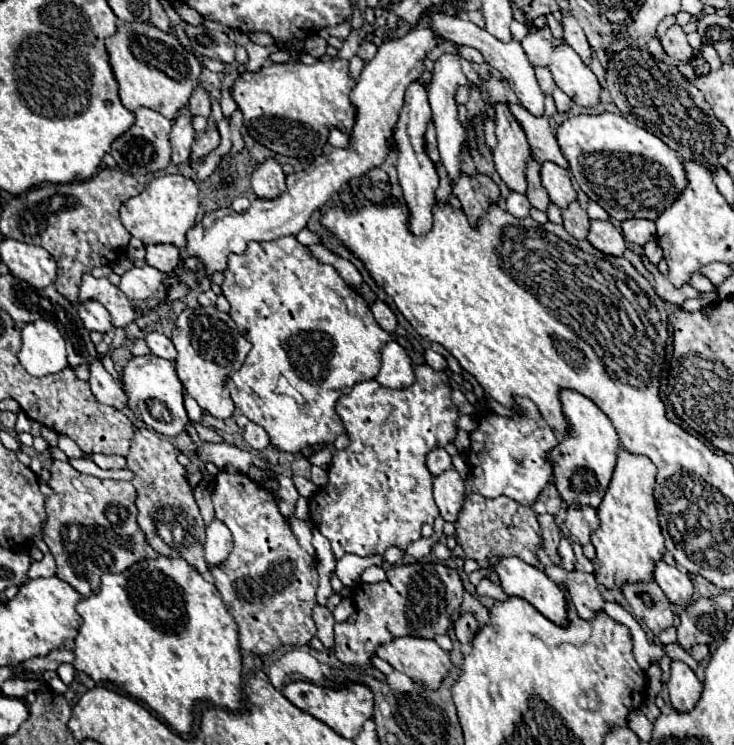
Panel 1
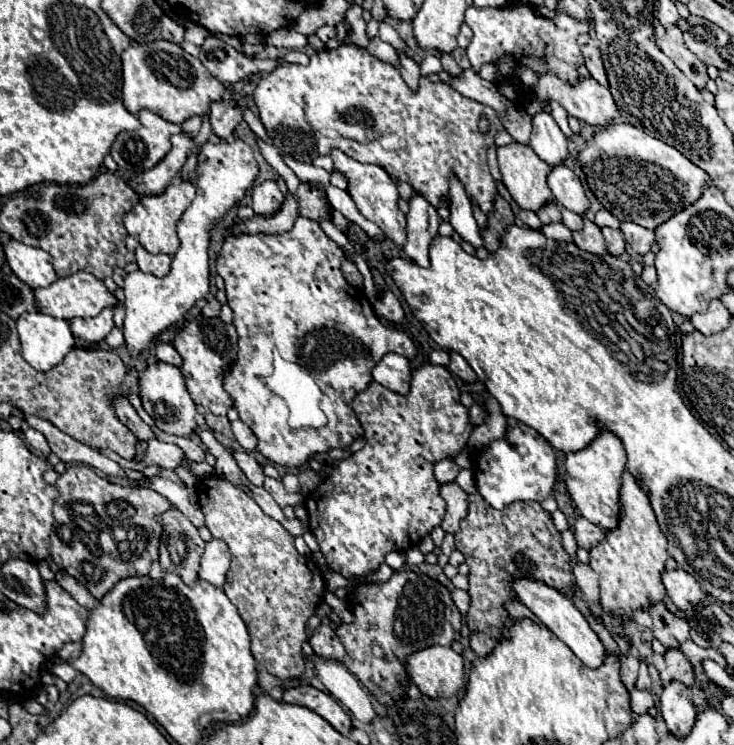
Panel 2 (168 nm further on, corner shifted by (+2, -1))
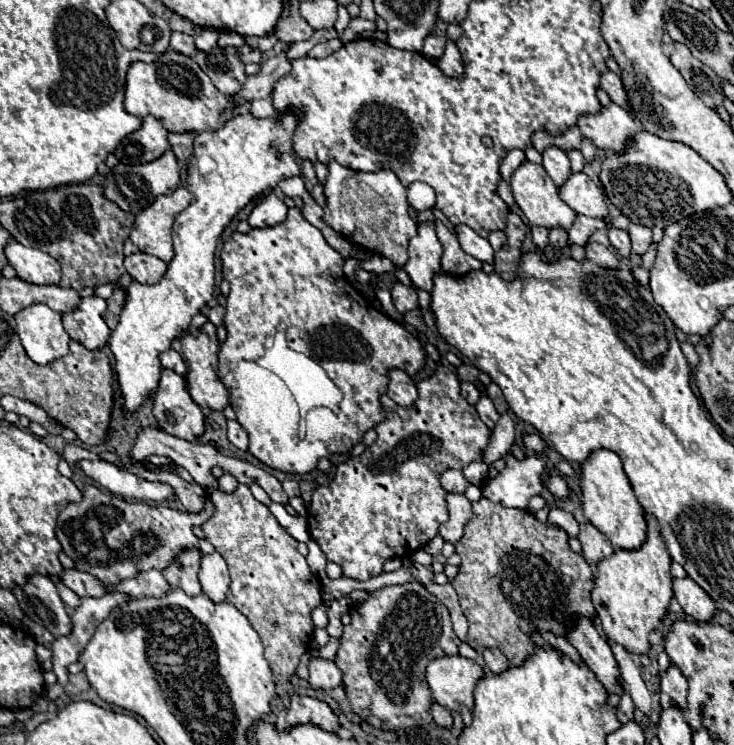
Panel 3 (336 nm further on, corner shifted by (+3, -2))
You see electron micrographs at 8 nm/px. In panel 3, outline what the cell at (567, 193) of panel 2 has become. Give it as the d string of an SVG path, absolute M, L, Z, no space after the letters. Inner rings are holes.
M582 172L570 174L570 178L558 188L558 196L574 212L590 218L604 218L608 212L600 188Z

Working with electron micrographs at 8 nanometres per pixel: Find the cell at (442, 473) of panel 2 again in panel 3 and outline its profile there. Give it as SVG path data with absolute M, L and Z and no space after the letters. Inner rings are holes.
M444 470L440 474L440 484L446 492L460 492L464 494L466 486L468 486L468 480L462 476L460 470Z

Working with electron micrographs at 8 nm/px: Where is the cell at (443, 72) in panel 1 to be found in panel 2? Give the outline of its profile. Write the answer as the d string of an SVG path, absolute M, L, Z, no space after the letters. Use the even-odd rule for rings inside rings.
M455 177L451 179L451 219L449 219L449 223L461 235L463 241L473 245L475 249L483 247L481 231L479 231L479 227L477 227L477 223L473 219L471 201L465 195L463 185Z

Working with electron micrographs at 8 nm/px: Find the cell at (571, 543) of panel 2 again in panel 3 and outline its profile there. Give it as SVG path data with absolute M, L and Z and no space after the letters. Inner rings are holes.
M554 506L554 508L550 510L550 514L548 514L548 522L564 528L570 538L578 538L578 522L576 522L576 518L574 518L570 512Z

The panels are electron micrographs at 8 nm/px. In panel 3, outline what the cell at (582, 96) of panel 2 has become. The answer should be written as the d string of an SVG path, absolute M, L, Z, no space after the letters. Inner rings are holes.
M610 102L596 114L582 114L578 118L580 132L598 148L608 152L622 152L624 142L640 130L640 124L618 104Z

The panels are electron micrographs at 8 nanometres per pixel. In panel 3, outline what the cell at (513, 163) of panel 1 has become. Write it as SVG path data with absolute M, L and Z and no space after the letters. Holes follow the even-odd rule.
M526 160L518 170L514 170L514 174L510 178L510 186L512 186L512 194L514 194L516 204L520 206L520 210L524 212L524 216L528 218L530 224L544 226L544 228L562 226L566 230L572 226L576 212L572 212L572 208L568 208L568 204L564 204L560 200L560 196L556 196L556 184L544 172L542 164L534 164L534 162Z

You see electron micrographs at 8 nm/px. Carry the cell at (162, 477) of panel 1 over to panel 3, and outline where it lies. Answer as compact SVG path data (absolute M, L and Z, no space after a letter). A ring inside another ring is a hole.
M186 548L172 560L168 568L162 570L162 574L170 586L182 588L188 596L198 596L202 594L198 570L200 570L200 550Z

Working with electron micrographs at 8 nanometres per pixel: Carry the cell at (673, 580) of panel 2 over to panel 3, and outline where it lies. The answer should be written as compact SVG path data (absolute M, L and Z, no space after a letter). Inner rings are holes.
M688 576L682 580L674 578L672 588L674 588L674 598L682 606L684 614L694 618L696 622L708 622L714 616L716 612L714 600L692 578Z

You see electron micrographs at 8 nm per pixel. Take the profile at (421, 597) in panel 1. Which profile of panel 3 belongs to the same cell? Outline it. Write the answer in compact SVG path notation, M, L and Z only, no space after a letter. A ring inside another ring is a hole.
M420 582L384 586L368 592L362 604L350 610L352 622L344 626L336 664L344 672L346 694L356 714L376 728L414 728L432 722L432 696L424 680L428 660L458 654L458 636L452 630L448 608Z

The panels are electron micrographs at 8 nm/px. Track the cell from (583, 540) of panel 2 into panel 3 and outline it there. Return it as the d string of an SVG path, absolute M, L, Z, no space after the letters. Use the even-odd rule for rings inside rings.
M590 522L580 524L578 540L580 540L580 544L582 544L582 556L584 556L584 558L588 560L588 564L592 564L592 566L614 552L610 540L608 540L598 528L594 528Z

